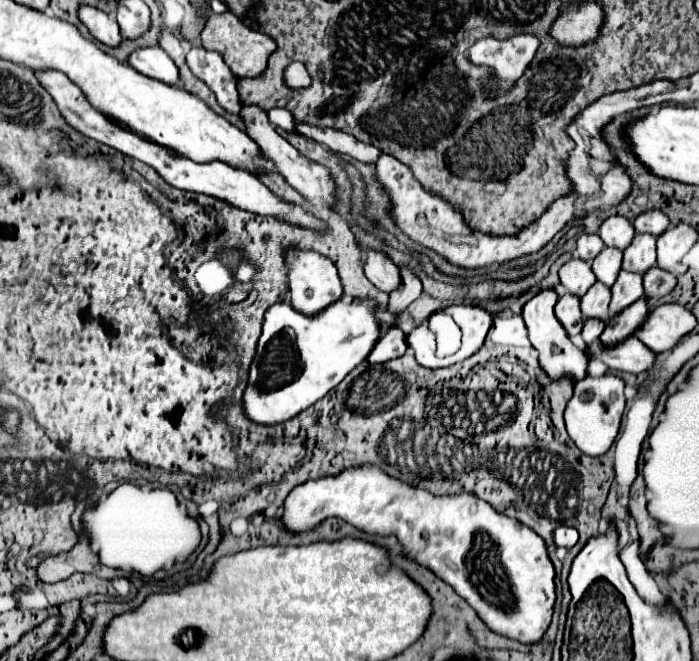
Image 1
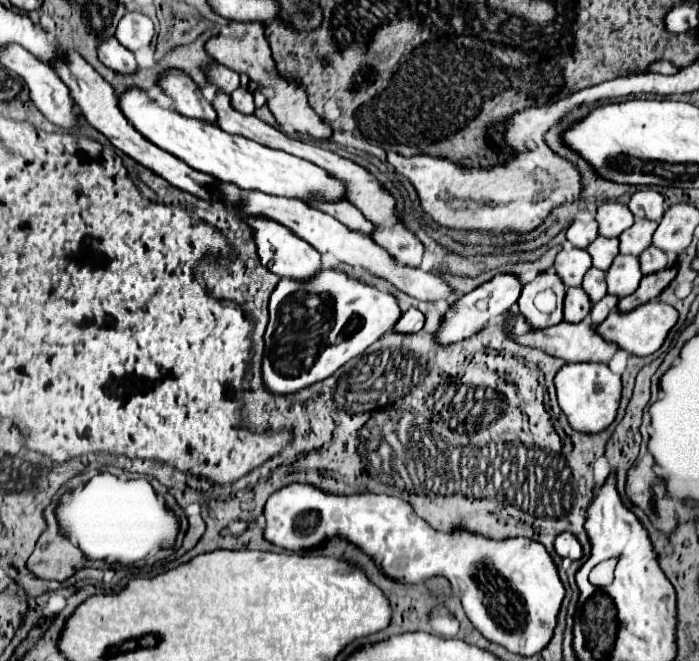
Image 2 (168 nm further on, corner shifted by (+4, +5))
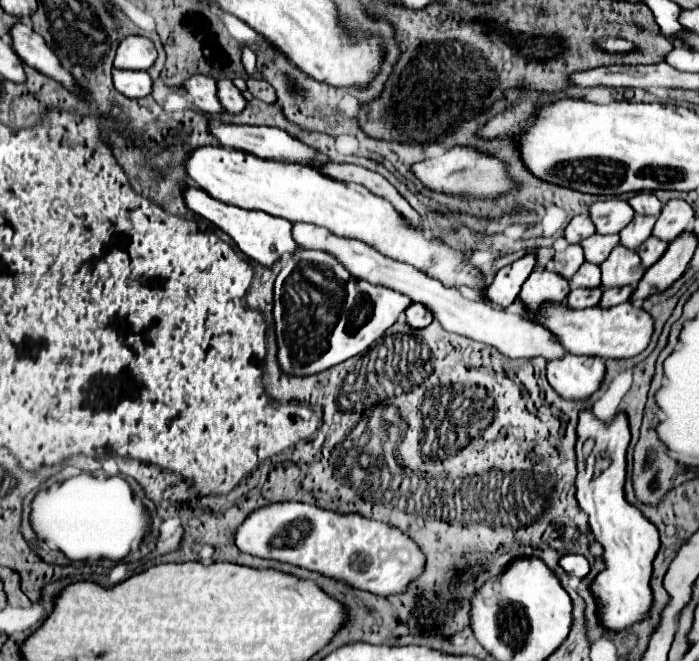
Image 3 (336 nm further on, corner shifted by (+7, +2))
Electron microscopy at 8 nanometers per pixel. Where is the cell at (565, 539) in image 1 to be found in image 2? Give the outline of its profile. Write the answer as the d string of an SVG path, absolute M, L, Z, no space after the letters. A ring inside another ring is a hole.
M561 532L561 534L555 538L555 550L557 550L559 556L569 556L571 560L581 558L581 554L583 554L581 544L577 542L577 538L575 538L571 532Z

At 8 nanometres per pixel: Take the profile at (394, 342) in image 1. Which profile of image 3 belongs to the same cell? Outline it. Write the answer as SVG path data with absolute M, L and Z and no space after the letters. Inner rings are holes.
M412 303L406 309L406 317L408 317L408 323L410 323L412 329L422 329L422 327L430 325L432 319L434 319L432 311L426 305L422 305L422 303Z

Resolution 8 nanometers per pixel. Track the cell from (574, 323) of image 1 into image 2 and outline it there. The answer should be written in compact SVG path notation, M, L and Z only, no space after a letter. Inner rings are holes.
M567 288L563 302L563 320L565 322L581 322L591 312L591 302L583 288Z

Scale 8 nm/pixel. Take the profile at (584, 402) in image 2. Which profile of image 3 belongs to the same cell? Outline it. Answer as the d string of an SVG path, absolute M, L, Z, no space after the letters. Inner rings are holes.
M564 355L552 359L546 365L548 383L564 399L586 399L590 397L604 379L604 359L600 357L578 357Z

